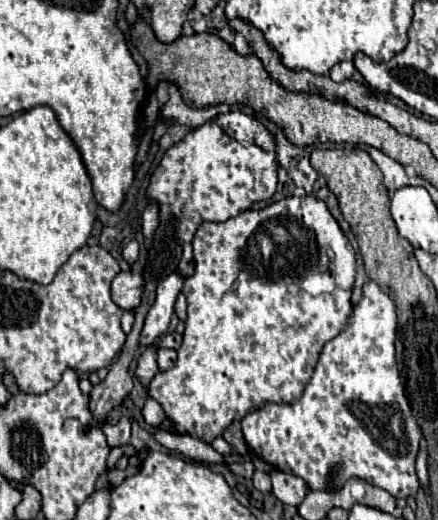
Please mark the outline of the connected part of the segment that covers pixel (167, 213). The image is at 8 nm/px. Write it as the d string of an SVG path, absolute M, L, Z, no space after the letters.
M240 111L218 115L202 127L192 129L182 141L174 143L164 153L160 165L150 177L146 197L158 205L162 223L174 219L176 237L182 245L182 277L194 273L190 249L198 225L204 221L228 221L246 211L252 203L270 199L276 191L276 171L274 137L260 121Z

